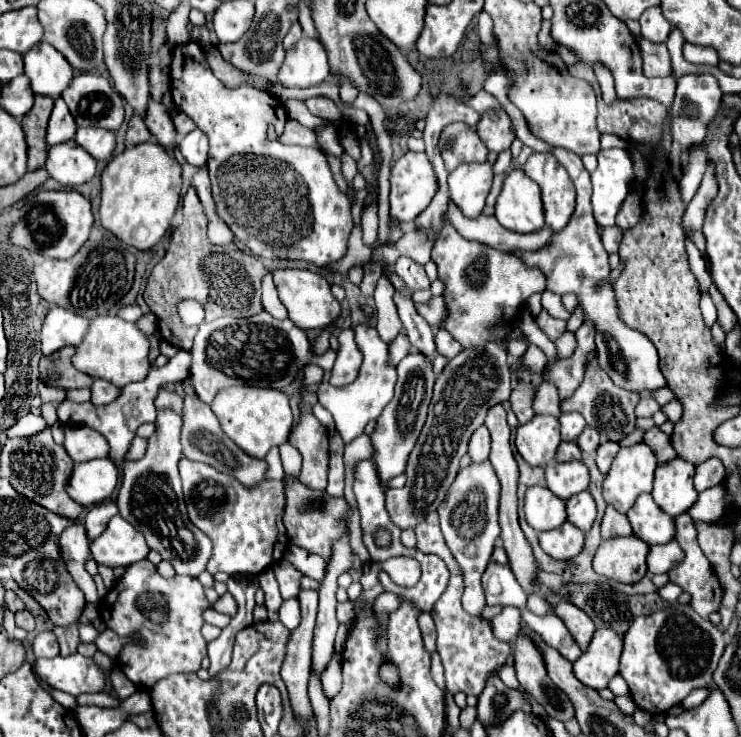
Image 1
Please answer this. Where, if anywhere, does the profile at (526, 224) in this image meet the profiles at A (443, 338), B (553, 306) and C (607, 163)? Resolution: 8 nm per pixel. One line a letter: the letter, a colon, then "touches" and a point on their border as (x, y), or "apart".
A: apart
B: apart
C: apart

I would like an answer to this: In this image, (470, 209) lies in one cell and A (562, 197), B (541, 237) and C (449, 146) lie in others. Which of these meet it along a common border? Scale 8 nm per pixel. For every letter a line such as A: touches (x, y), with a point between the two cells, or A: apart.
A: apart
B: touches (462, 212)
C: touches (467, 162)

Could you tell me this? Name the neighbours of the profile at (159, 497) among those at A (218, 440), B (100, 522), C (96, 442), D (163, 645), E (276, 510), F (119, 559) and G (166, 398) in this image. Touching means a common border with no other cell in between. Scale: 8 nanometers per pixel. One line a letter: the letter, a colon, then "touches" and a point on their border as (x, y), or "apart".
A: touches (180, 435)
B: touches (117, 506)
C: apart
D: touches (187, 575)
E: touches (189, 517)
F: touches (136, 529)
G: touches (170, 408)

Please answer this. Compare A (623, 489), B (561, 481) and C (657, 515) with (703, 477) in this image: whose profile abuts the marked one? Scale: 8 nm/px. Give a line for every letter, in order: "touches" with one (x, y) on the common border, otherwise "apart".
A: apart
B: apart
C: apart

